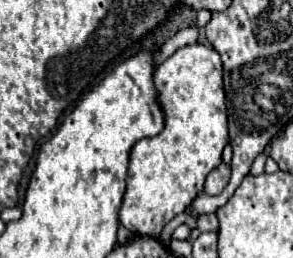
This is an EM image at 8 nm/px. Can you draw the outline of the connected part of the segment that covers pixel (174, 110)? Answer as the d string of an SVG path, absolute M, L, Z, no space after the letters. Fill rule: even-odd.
M191 44L179 48L173 56L163 60L153 74L155 88L159 90L159 102L165 112L165 128L153 138L143 138L131 148L127 190L119 210L119 222L127 226L135 236L159 238L163 226L177 214L185 212L195 196L203 192L203 184L209 172L221 164L223 148L229 144L227 130L227 106L223 92L223 64L217 50L203 44Z

